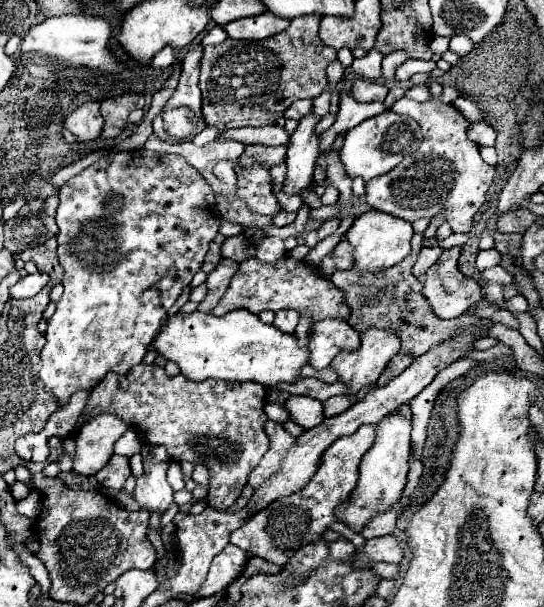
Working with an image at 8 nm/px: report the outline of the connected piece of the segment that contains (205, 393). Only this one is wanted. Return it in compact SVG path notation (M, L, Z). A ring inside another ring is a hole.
M139 363L127 375L107 375L103 383L99 383L99 387L91 391L87 405L81 413L81 423L87 423L101 413L117 415L129 427L133 427L147 445L165 447L173 461L205 465L209 469L207 505L213 509L227 509L237 501L241 489L247 485L249 473L259 465L259 461L269 449L269 437L265 433L267 415L263 411L265 395L267 391L261 383L223 383L217 379L191 381L185 375L169 377L163 367Z

